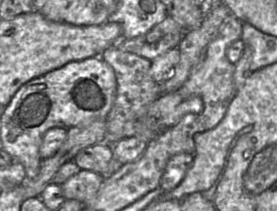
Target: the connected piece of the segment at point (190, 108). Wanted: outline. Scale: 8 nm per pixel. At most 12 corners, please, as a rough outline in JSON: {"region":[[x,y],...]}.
{"region":[[179,90],[162,94],[147,116],[169,129],[184,115],[199,113],[199,96]]}

